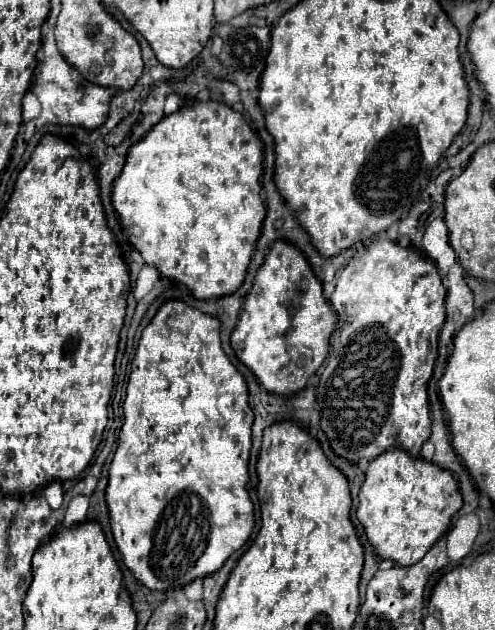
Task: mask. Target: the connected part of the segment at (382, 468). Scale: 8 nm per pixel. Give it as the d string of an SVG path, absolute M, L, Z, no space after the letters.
M388 449L368 465L366 479L360 487L356 517L380 559L390 559L400 567L408 567L418 563L448 531L460 507L462 495L450 471L414 459L402 449Z

